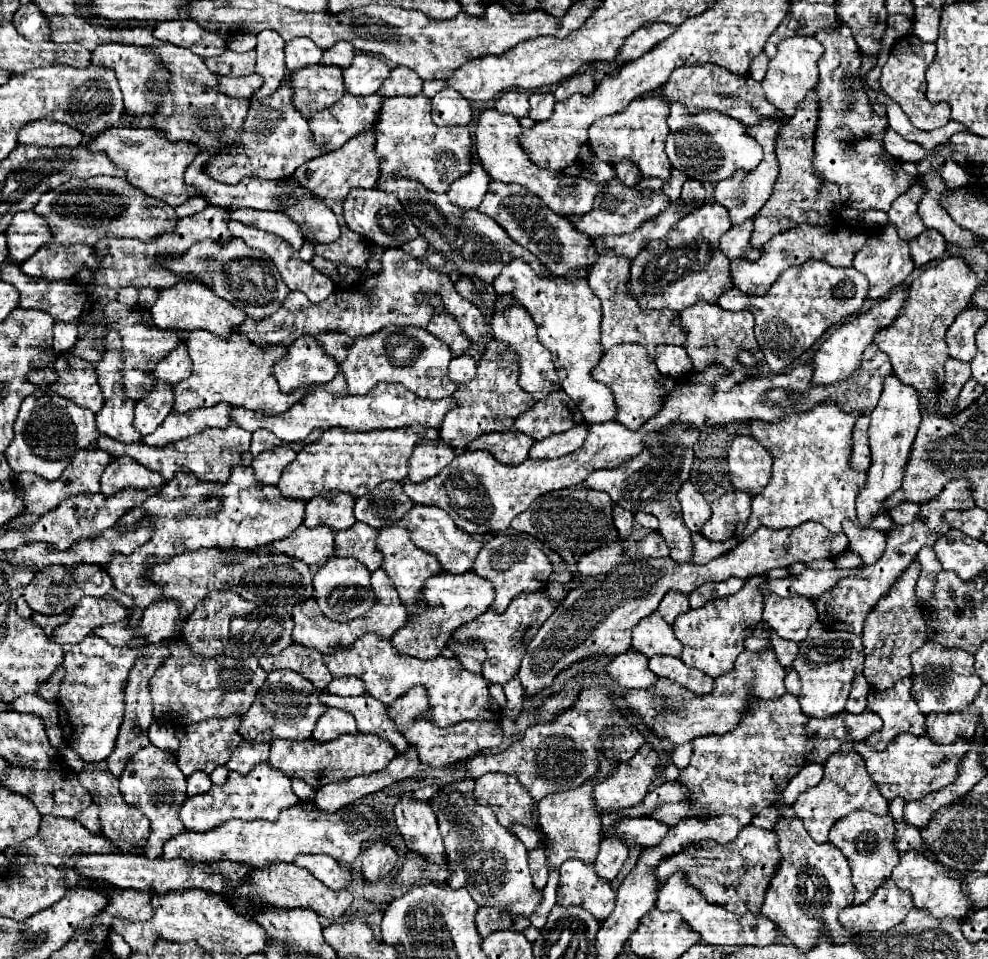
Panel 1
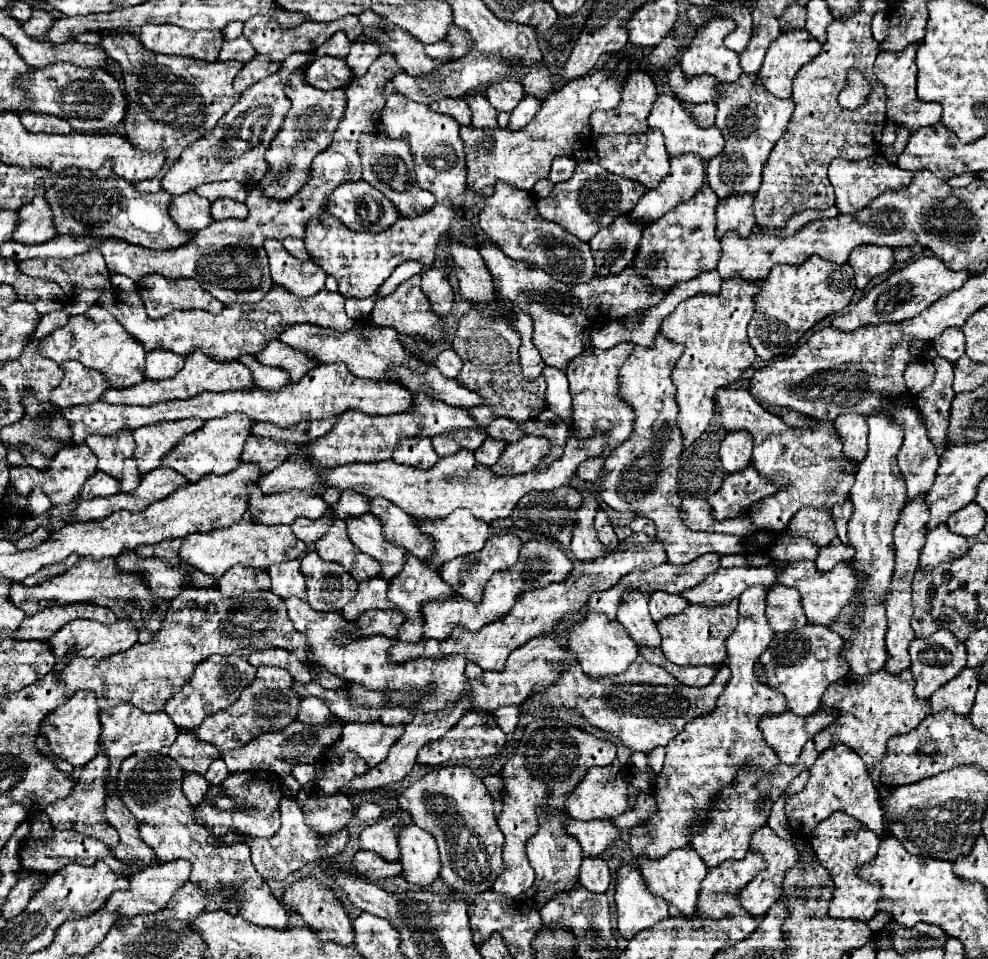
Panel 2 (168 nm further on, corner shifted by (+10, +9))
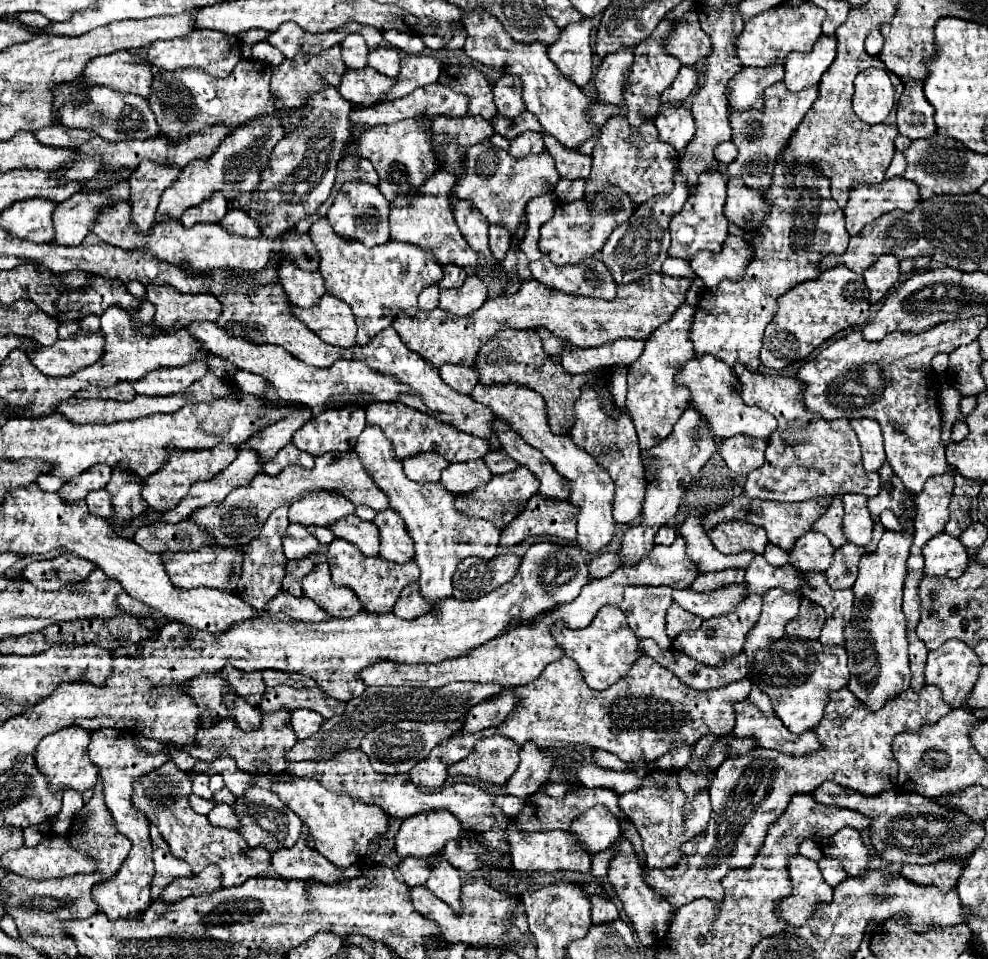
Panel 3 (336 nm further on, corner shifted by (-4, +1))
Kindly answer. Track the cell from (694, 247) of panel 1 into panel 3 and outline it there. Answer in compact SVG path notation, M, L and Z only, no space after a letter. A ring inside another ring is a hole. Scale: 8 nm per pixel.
M721 172L703 174L703 180L699 180L699 190L691 194L679 214L671 220L669 232L671 232L671 246L667 250L669 256L679 256L683 260L691 260L697 252L709 250L719 252L723 248L725 238L729 236L729 222L723 214L723 206L727 200L727 180Z

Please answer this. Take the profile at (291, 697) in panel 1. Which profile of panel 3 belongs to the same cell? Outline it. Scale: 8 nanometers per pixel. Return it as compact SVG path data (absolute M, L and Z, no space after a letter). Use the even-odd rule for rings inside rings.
M281 708L275 714L261 714L261 726L253 732L243 732L233 718L221 720L213 728L199 728L195 740L187 746L183 746L193 758L199 760L215 760L221 756L231 756L237 760L237 766L245 770L247 774L277 774L285 772L287 764L283 762L285 750L289 750L295 742L297 736L291 728L291 710Z

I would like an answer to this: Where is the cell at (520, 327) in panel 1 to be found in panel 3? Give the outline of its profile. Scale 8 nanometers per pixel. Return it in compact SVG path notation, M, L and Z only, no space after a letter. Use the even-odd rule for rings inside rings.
M437 170L419 190L419 196L413 202L399 200L391 202L391 240L401 242L415 242L421 246L427 246L427 250L435 252L435 258L443 264L457 264L461 268L479 270L479 254L467 246L467 240L457 228L457 222L453 218L453 210L449 204L449 192L455 186L455 176L447 170Z

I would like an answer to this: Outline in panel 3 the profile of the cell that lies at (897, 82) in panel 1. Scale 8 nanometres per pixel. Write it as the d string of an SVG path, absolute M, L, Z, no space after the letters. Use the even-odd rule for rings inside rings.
M921 80L905 82L905 92L899 98L897 106L897 128L899 134L915 140L915 138L931 138L937 132L933 122L933 110L923 94Z

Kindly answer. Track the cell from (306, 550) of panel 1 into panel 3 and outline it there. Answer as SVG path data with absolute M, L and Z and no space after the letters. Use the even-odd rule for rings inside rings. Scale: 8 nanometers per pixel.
M201 546L195 552L177 552L165 554L163 562L167 566L167 574L171 582L179 588L195 588L195 586L215 586L227 592L237 592L237 582L243 564L243 548L219 548L219 546Z

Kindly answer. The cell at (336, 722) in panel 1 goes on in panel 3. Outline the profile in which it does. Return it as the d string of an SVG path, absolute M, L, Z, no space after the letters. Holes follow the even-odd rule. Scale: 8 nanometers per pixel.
M299 708L299 710L293 710L291 714L291 726L297 734L297 738L309 738L311 734L315 734L319 730L319 726L323 724L323 716L315 710L307 710L307 708Z

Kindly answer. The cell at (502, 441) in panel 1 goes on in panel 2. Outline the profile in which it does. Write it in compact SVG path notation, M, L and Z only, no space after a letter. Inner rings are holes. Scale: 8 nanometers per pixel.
M487 438L477 450L475 450L475 458L477 462L481 462L483 466L493 466L493 462L499 460L501 452L505 450L505 442L497 442L493 438Z

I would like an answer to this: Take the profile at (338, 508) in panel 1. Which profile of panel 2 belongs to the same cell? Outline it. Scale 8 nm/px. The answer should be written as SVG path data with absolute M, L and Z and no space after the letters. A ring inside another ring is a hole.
M329 512L329 514L325 514L325 516L319 518L319 520L297 518L297 520L291 524L291 530L293 530L293 534L295 534L299 540L303 540L305 544L313 544L313 542L317 542L321 536L327 534L327 530L329 530L331 524L333 524L333 520L331 520L331 512Z

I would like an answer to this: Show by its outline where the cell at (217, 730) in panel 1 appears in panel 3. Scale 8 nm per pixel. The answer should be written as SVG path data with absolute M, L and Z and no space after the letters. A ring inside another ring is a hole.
M197 772L193 776L193 794L201 796L201 798L213 798L213 792L209 790L209 776Z

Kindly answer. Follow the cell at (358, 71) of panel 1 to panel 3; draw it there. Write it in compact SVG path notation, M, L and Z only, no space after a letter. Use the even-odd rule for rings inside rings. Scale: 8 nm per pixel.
M375 48L369 52L367 64L389 78L395 78L395 74L399 72L399 62L401 54L395 48Z

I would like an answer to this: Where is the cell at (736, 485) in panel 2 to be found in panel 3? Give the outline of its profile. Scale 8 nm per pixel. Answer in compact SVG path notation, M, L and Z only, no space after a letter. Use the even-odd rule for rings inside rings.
M737 366L737 376L743 384L743 402L759 406L773 414L779 422L777 432L769 440L765 464L747 474L743 488L745 498L763 498L777 502L803 502L831 494L865 494L869 498L879 494L879 474L869 474L861 464L861 450L857 434L847 420L827 422L819 414L811 414L801 400L801 384L789 376L771 376L749 372Z

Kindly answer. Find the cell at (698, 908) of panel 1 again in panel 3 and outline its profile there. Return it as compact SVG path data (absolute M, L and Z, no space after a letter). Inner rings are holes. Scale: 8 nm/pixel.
M651 770L645 778L639 790L625 792L619 796L619 806L623 812L631 818L635 828L639 830L639 836L643 840L643 852L645 852L645 866L647 868L669 868L675 866L681 858L681 844L691 840L693 836L701 834L707 828L709 814L711 814L711 802L707 794L699 794L691 806L691 814L683 816L683 796L679 790L675 790L675 774L671 770Z

